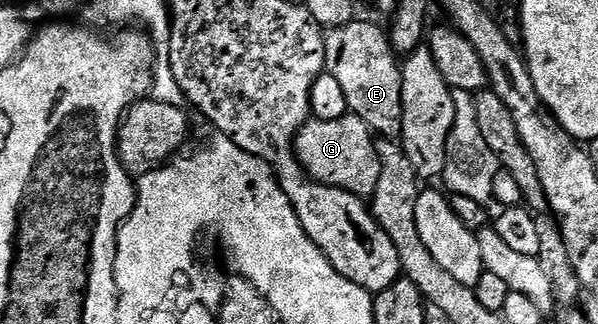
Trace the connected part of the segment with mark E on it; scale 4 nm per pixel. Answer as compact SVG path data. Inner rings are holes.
M356 19L347 25L330 30L325 40L327 69L331 78L339 84L339 90L343 92L346 108L354 116L360 117L380 138L381 136L387 137L383 139L398 138L403 132L403 71L400 58L391 47L390 36L384 30L382 33L373 22Z

